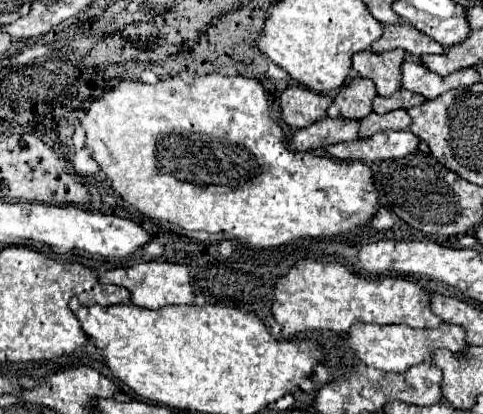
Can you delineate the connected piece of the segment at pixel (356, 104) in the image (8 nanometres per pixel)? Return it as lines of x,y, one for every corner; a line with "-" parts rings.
352,79
350,83
346,83
340,93
334,97
334,103
328,109
328,117
344,117
344,119
362,119
368,117
370,111
374,111
374,97
376,97
376,85
370,79

